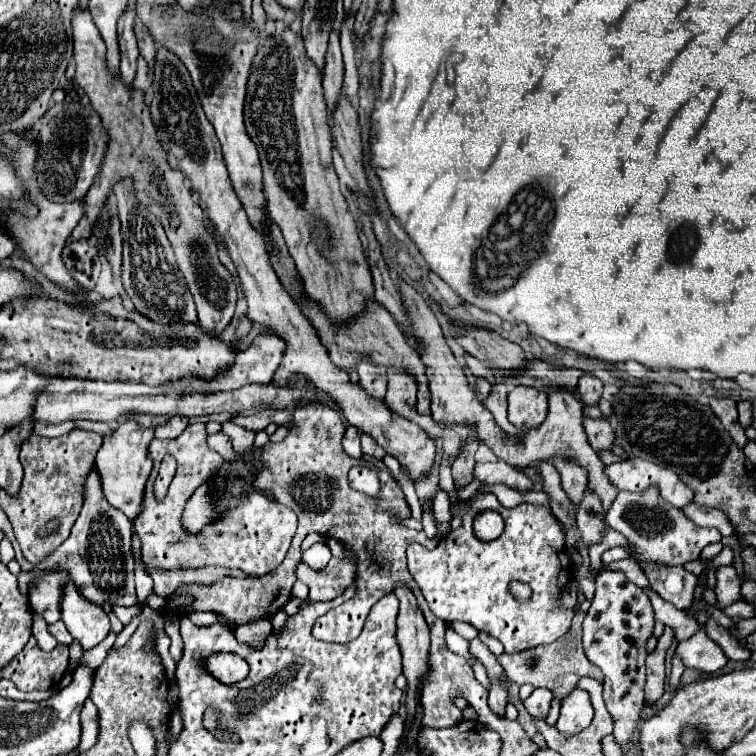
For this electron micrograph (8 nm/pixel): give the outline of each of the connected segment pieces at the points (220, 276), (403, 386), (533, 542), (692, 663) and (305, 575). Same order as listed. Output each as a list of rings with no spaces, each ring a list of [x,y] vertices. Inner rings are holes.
[[[75,7],[71,25],[75,41],[73,57],[77,63],[73,83],[85,91],[87,97],[91,97],[95,109],[101,113],[103,123],[109,131],[109,147],[95,189],[101,195],[105,195],[113,189],[119,177],[135,179],[135,195],[139,197],[139,201],[143,201],[143,205],[147,205],[147,209],[151,209],[151,213],[157,213],[157,217],[163,221],[163,227],[167,229],[167,237],[177,255],[179,269],[189,285],[189,291],[193,293],[199,325],[207,333],[219,335],[229,325],[235,313],[237,287],[231,279],[231,273],[223,267],[223,263],[217,257],[217,247],[211,239],[211,233],[203,225],[203,211],[197,203],[193,203],[183,173],[171,169],[171,165],[165,159],[165,153],[155,137],[155,127],[151,121],[149,105],[145,101],[145,93],[127,93],[127,89],[123,89],[123,83],[119,83],[119,77],[107,77],[107,69],[103,65],[105,45],[91,19],[89,9]]]
[[[395,369],[389,371],[389,383],[387,383],[387,395],[385,395],[387,407],[393,413],[397,413],[401,417],[407,417],[413,423],[421,425],[423,429],[431,429],[431,433],[433,433],[433,425],[437,425],[437,423],[433,423],[431,417],[421,417],[415,411],[415,405],[417,405],[416,395],[417,383],[411,375],[395,373]]]
[[[483,493],[465,505],[451,507],[451,511],[463,519],[463,525],[453,531],[455,538],[453,533],[445,535],[433,551],[421,545],[409,545],[407,549],[409,573],[435,616],[445,622],[465,621],[477,631],[489,633],[503,643],[505,653],[519,653],[563,637],[573,619],[573,611],[559,603],[563,587],[571,579],[571,561],[565,553],[563,527],[551,507],[521,503],[507,509],[493,493]],[[485,509],[497,511],[505,521],[501,537],[489,543],[479,541],[471,529],[473,515]],[[513,581],[529,583],[529,605],[521,605],[509,593]]]
[[[701,607],[701,611],[695,615],[697,615],[697,623],[701,625],[701,629],[687,641],[681,641],[677,647],[677,653],[683,659],[687,669],[711,675],[725,667],[727,657],[725,657],[723,649],[719,649],[719,645],[713,639],[709,639],[705,633],[705,623],[709,619],[707,611]]]
[[[349,555],[343,559],[331,559],[327,569],[313,571],[305,565],[297,569],[297,577],[309,585],[309,597],[313,601],[331,601],[353,583],[355,563]]]

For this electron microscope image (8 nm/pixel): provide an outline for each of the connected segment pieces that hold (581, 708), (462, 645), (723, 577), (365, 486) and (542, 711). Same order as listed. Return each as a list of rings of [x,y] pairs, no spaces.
[[[575,689],[563,703],[561,703],[561,715],[555,723],[557,731],[565,737],[573,737],[587,729],[593,719],[593,709],[587,691]]]
[[[447,629],[447,633],[445,633],[445,641],[447,641],[447,647],[449,647],[453,653],[463,655],[465,659],[471,657],[471,653],[469,653],[469,643],[467,643],[461,635],[457,635],[455,631]]]
[[[731,565],[729,567],[719,567],[715,595],[717,595],[715,609],[725,609],[731,603],[741,599],[741,581],[739,581],[739,577],[737,577],[737,573]]]
[[[353,467],[349,471],[349,485],[352,489],[364,492],[372,497],[377,497],[379,493],[379,479],[377,471],[368,467]]]
[[[535,689],[525,701],[523,701],[523,705],[525,705],[525,709],[527,709],[527,713],[531,715],[531,717],[535,717],[535,719],[543,719],[543,717],[547,717],[547,713],[549,713],[549,707],[551,707],[551,693],[547,693],[545,689]]]

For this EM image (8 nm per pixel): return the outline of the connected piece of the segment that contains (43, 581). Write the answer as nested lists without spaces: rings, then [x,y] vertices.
[[[55,567],[29,587],[29,609],[41,615],[47,625],[61,619],[63,589],[69,581],[67,575],[67,569]]]

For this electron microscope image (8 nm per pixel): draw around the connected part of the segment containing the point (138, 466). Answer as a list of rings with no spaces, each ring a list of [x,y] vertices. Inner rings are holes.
[[[133,421],[121,423],[111,437],[103,439],[103,445],[95,459],[95,469],[101,479],[101,489],[111,507],[123,511],[129,521],[135,521],[143,509],[145,483],[151,475],[153,461],[149,455],[149,443],[153,441],[153,429],[139,429]]]

